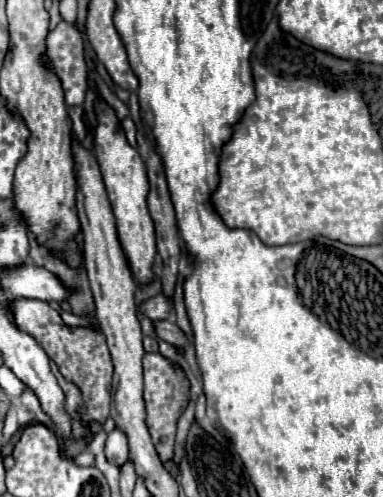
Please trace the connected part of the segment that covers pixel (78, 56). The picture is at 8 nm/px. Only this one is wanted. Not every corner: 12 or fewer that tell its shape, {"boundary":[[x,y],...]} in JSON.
{"boundary":[[58,24],[46,40],[66,106],[84,104],[82,34]]}

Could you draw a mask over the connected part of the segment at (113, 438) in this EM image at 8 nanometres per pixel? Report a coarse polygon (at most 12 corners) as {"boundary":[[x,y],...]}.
{"boundary":[[114,428],[106,458],[120,466],[128,460],[128,436]]}

